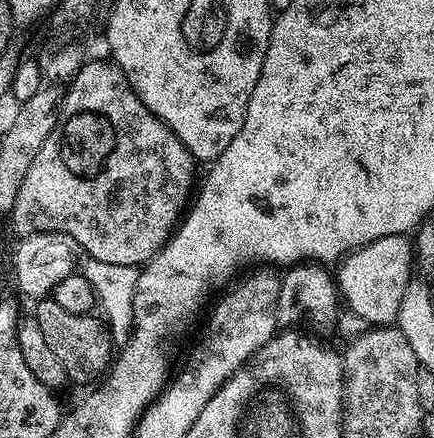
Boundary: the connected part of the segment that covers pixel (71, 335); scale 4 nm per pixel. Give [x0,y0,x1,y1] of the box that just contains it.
[34,298,114,384]

